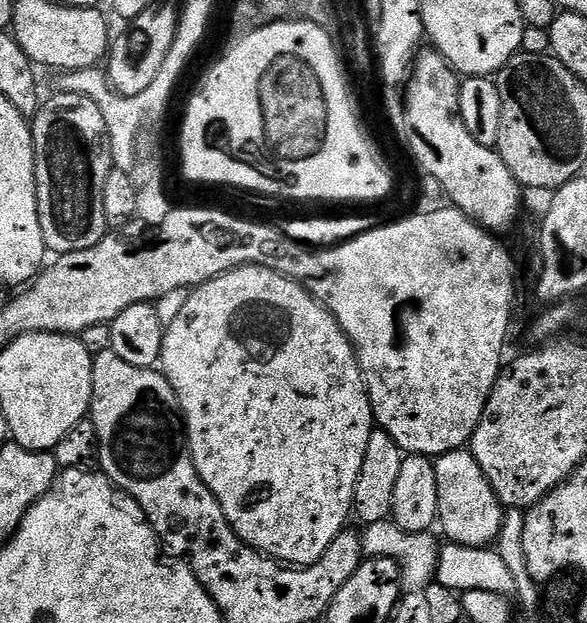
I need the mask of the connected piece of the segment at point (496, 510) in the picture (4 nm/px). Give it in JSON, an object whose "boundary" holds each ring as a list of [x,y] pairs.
{"boundary":[[[468,450],[447,452],[435,457],[434,463],[438,478],[438,528],[448,535],[451,543],[489,547],[504,524],[506,509],[494,494],[486,474],[482,474],[482,466],[478,466]]]}

